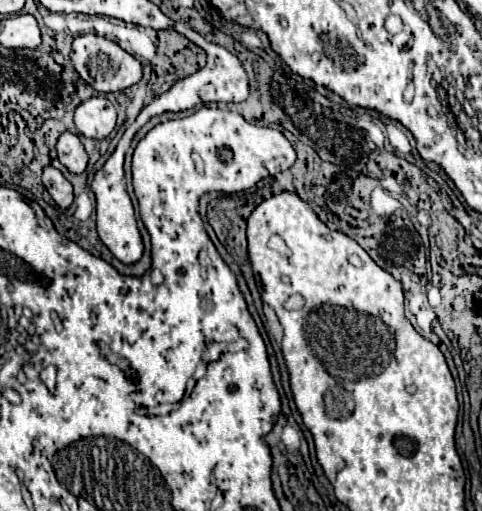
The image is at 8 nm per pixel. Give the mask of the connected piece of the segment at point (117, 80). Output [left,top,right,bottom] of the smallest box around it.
[70,34,142,94]

